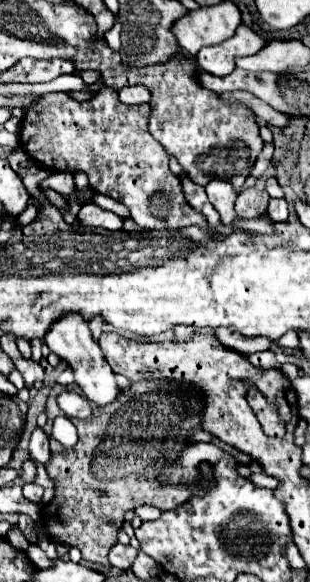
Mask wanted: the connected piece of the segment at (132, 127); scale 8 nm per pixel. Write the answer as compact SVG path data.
M104 87L94 93L88 101L76 101L70 93L50 93L40 97L38 101L22 107L24 119L20 123L20 145L28 153L32 161L40 167L56 173L86 173L90 187L98 193L104 193L120 203L124 203L130 211L130 217L142 229L182 229L190 225L198 225L202 229L210 229L204 221L204 215L196 213L182 193L182 183L176 179L168 167L168 155L160 147L160 143L148 133L150 105L124 105L118 99L118 91L112 87Z

